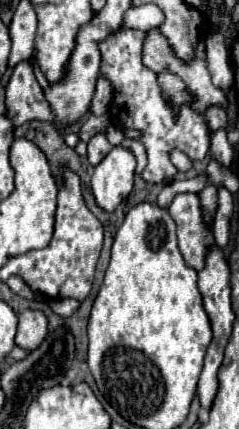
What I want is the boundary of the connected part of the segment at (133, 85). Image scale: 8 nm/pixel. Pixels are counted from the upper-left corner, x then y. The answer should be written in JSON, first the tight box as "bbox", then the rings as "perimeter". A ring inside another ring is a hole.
{"bbox":[98,26,210,184],"perimeter":[[[120,26],[116,32],[108,34],[104,40],[98,42],[102,64],[100,64],[100,76],[104,76],[114,90],[114,100],[110,104],[110,124],[118,130],[136,130],[140,132],[140,142],[144,144],[148,152],[148,164],[142,172],[142,180],[150,184],[164,184],[170,182],[176,176],[176,168],[170,160],[170,152],[178,148],[184,152],[190,160],[204,160],[210,148],[210,130],[202,116],[196,116],[192,108],[172,106],[158,86],[156,72],[148,70],[142,64],[142,52],[144,52],[144,30],[132,30]],[[126,98],[128,98],[128,110],[126,110]]]}

